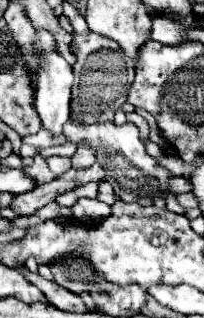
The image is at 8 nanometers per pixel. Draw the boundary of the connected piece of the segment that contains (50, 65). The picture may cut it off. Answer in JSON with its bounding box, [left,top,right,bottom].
[32,30,74,134]

